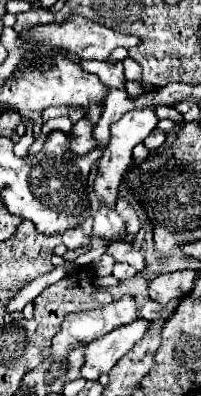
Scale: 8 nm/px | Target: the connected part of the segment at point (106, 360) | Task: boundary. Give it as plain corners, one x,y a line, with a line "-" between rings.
138,318
126,326
116,328
114,332
90,342
84,352
84,364
80,376
84,380
98,380
100,374
112,370
112,366
138,342
148,330
148,322

